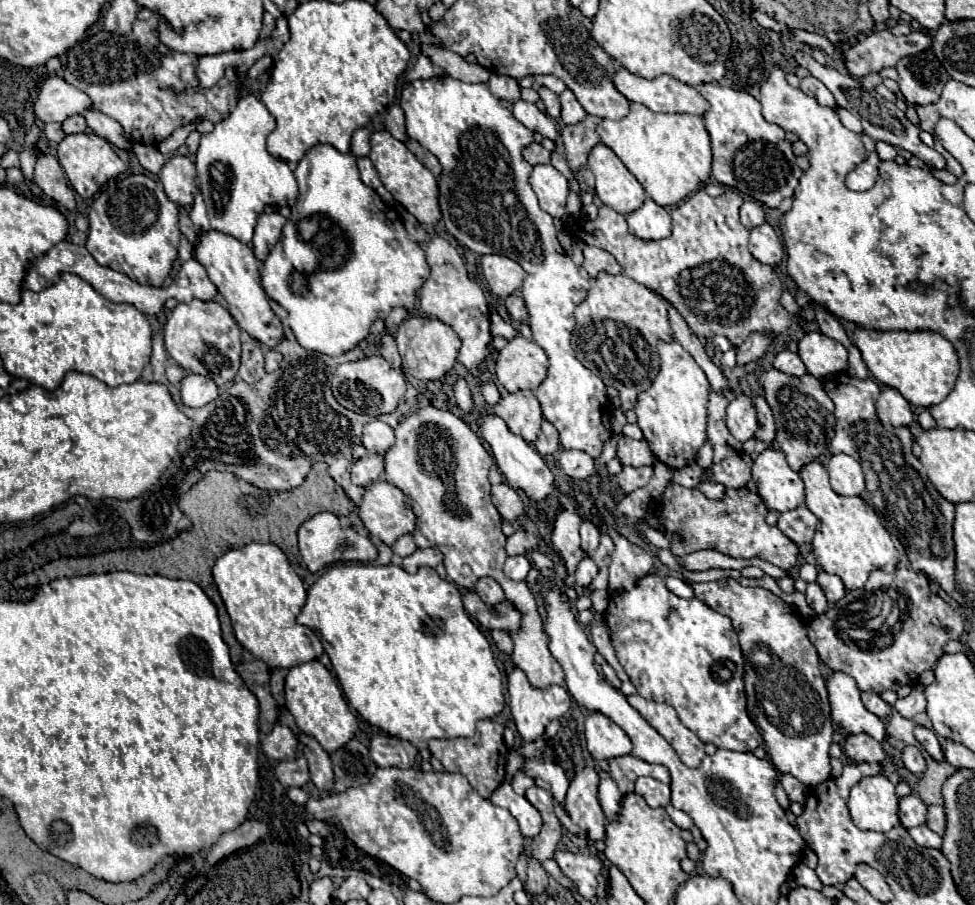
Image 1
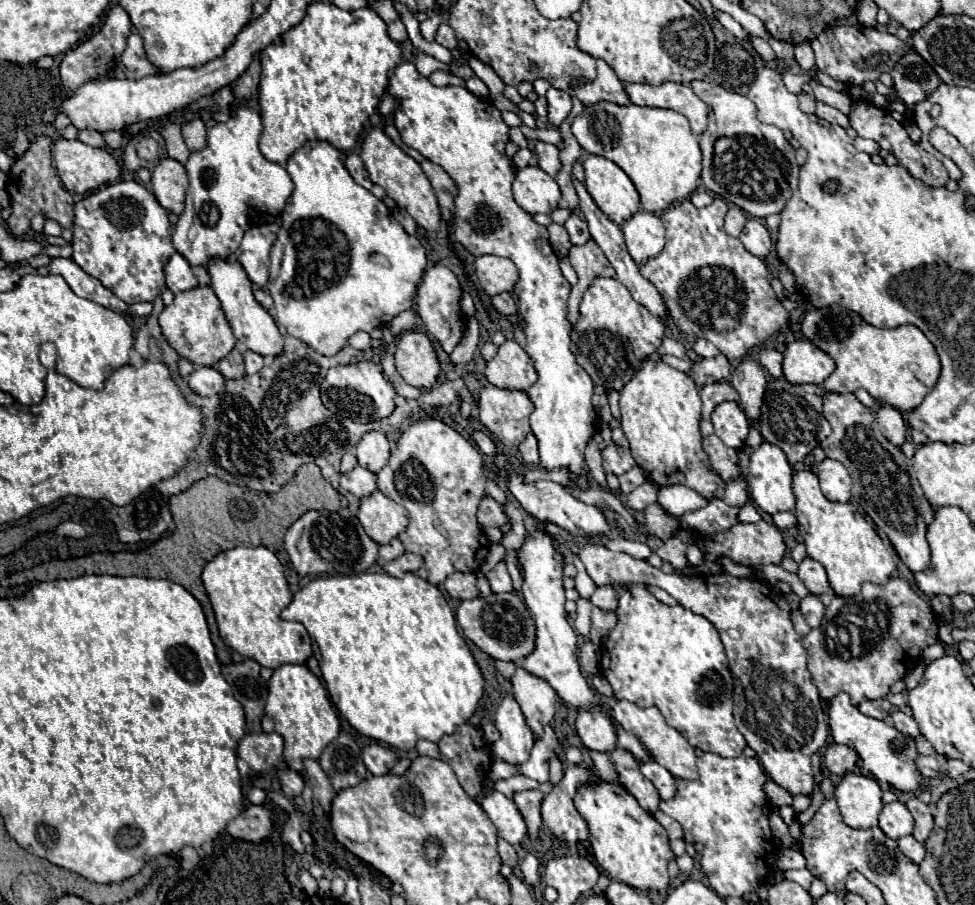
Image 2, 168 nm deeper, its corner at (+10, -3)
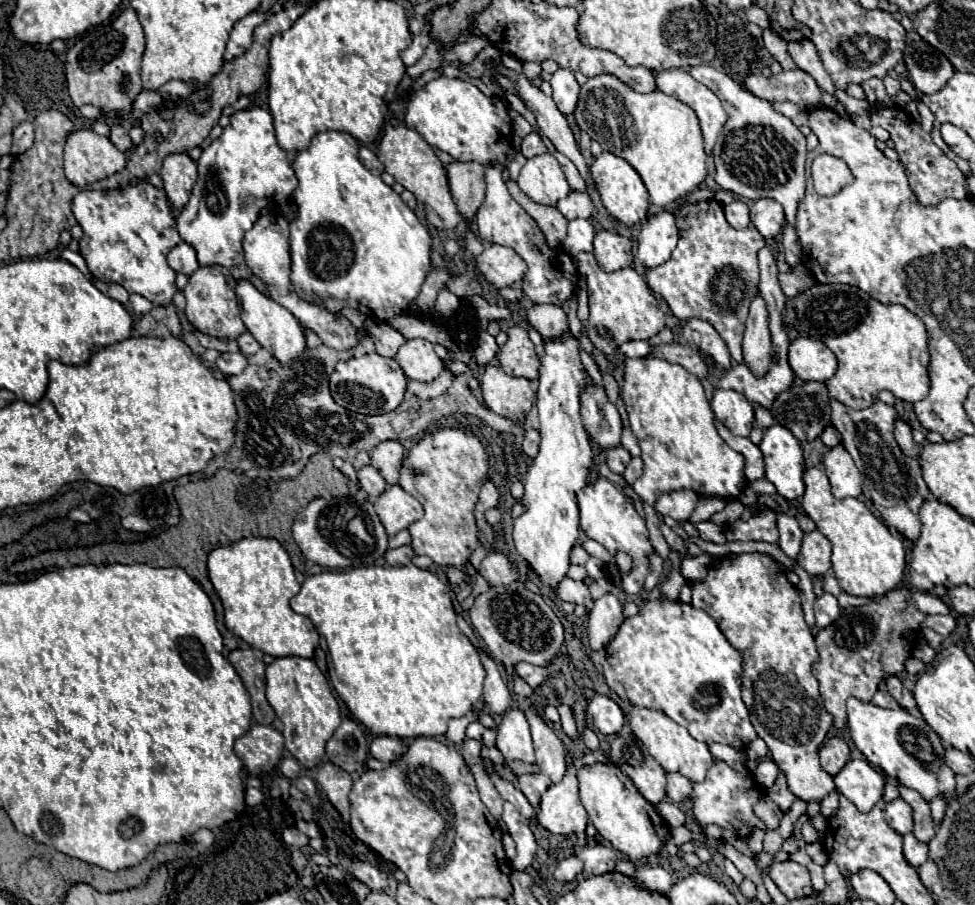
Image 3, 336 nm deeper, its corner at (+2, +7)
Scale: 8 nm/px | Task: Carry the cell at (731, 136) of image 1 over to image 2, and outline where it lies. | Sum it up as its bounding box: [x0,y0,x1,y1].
[693,80,799,218]

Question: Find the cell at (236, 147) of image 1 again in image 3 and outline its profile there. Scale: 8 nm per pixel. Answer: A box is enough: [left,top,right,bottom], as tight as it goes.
[181,108,297,278]

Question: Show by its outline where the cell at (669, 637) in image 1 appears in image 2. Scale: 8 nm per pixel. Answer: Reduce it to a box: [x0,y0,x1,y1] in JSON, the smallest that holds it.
[601,584,747,758]

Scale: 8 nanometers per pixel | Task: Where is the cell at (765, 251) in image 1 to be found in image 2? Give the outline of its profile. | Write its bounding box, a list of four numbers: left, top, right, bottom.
[739,218,773,258]

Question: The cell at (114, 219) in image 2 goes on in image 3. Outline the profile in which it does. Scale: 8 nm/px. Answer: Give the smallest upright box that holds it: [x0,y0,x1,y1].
[73,180,183,306]

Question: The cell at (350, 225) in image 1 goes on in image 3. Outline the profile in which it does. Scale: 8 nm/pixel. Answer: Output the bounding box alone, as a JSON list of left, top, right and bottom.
[291,132,431,322]

